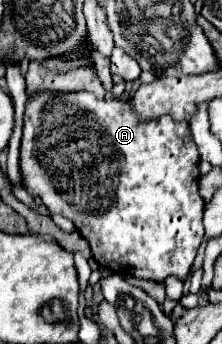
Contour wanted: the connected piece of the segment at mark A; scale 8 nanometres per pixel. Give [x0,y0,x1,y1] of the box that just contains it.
[20,91,204,281]

